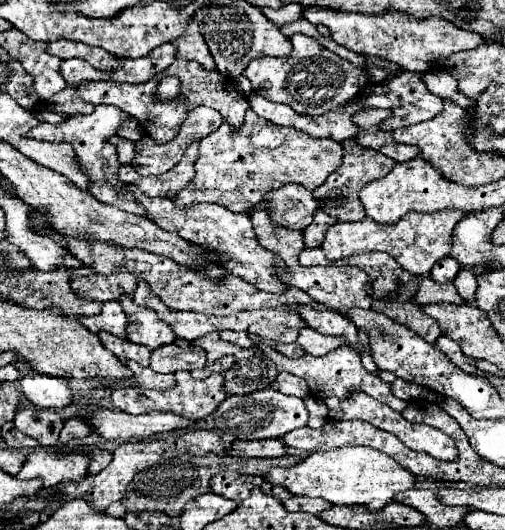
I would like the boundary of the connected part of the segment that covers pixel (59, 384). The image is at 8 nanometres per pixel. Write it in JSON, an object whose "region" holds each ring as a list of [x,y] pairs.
{"region":[[[31,374],[23,376],[21,390],[37,408],[65,408],[73,402],[73,392],[65,378]]]}

